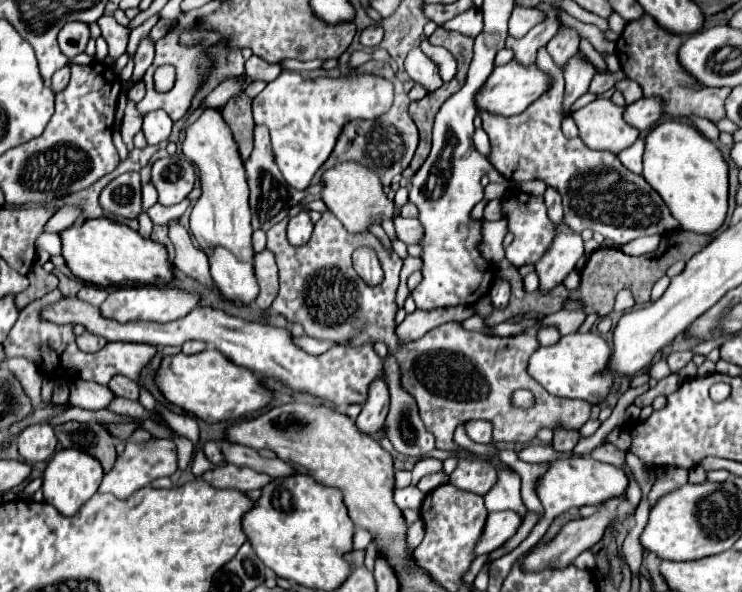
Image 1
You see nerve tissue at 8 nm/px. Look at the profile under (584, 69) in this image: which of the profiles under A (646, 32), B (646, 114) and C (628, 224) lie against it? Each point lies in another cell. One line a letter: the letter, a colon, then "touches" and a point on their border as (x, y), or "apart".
A: apart
B: apart
C: touches (564, 92)

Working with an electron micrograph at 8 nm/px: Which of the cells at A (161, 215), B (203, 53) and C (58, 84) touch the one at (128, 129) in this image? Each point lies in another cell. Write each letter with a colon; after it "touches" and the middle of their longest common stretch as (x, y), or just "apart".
A: apart
B: touches (137, 110)
C: apart

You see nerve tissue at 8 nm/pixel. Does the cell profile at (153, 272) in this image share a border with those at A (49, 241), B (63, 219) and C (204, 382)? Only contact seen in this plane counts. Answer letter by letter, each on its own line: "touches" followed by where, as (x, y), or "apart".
A: touches (61, 242)
B: touches (70, 225)
C: apart

